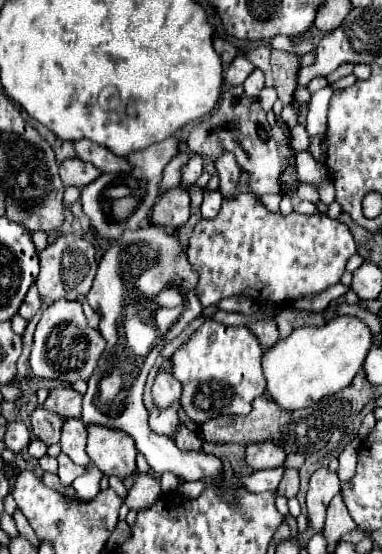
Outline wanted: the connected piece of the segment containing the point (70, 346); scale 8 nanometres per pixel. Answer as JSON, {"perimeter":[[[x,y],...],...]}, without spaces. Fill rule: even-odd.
{"perimeter":[[[56,300],[50,304],[36,326],[34,344],[30,352],[32,374],[46,380],[60,380],[64,384],[74,384],[76,380],[88,380],[106,348],[102,334],[88,326],[80,302],[76,300]]]}

